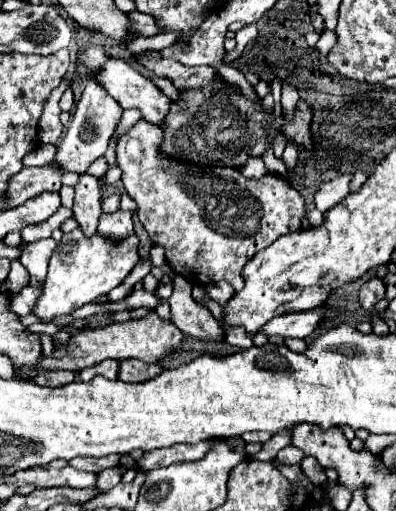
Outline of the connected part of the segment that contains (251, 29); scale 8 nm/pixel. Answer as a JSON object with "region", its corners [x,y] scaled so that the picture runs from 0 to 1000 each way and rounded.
{"region":[[[646,45],[626,47],[596,65],[593,78],[598,88],[591,98],[568,106],[561,123],[583,125],[591,117],[604,114],[619,98],[624,86],[646,74],[652,68]]]}

